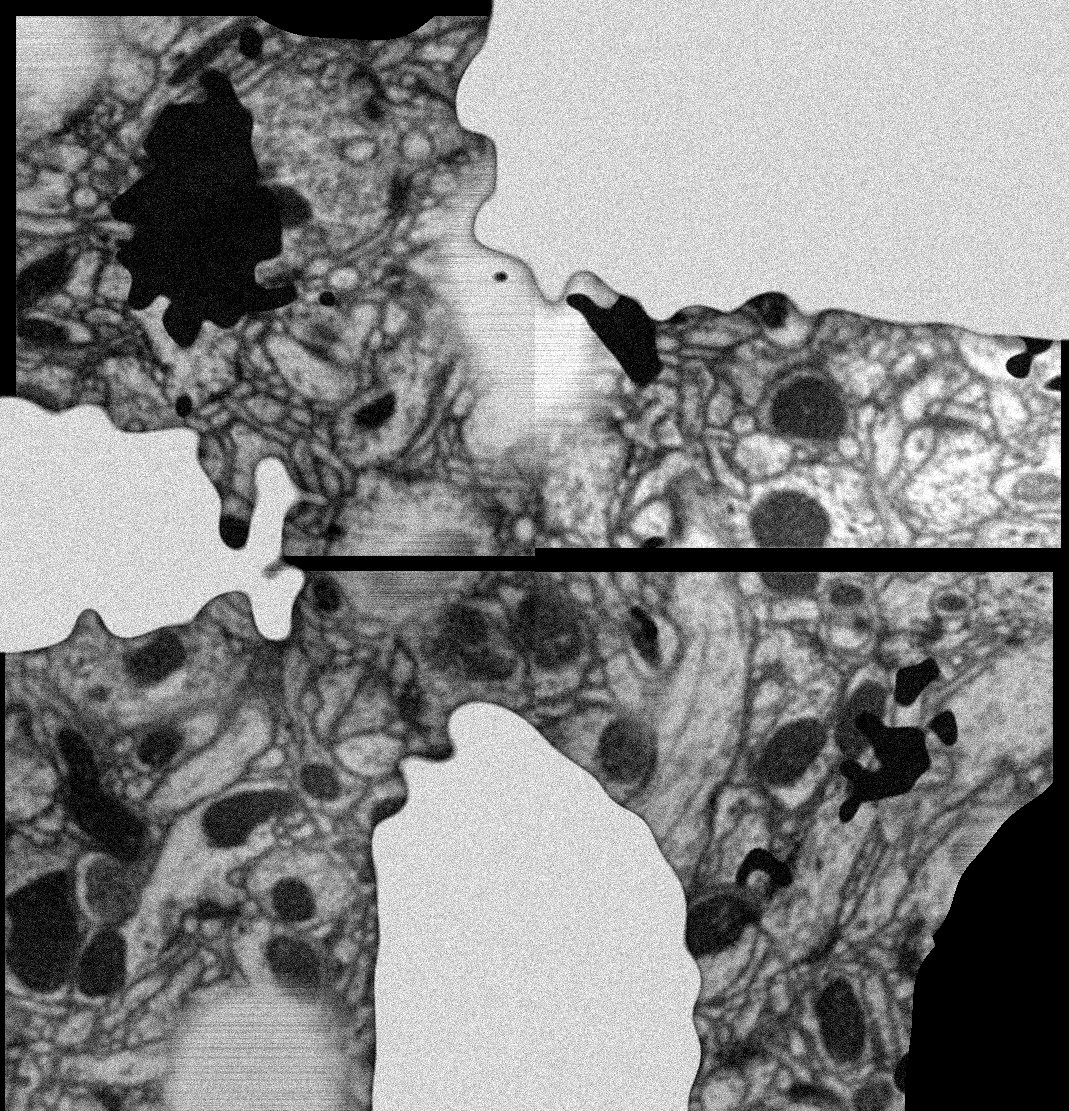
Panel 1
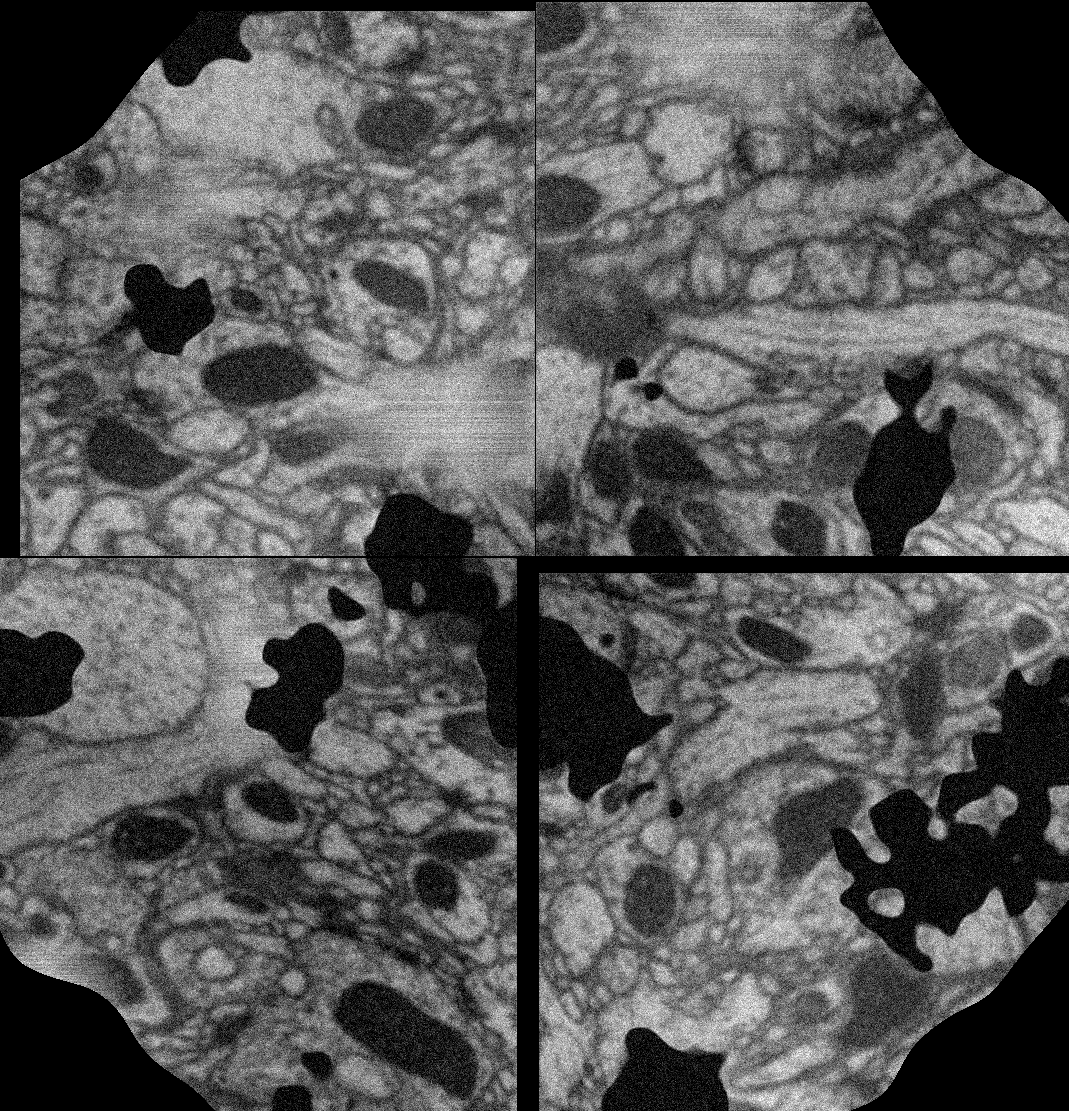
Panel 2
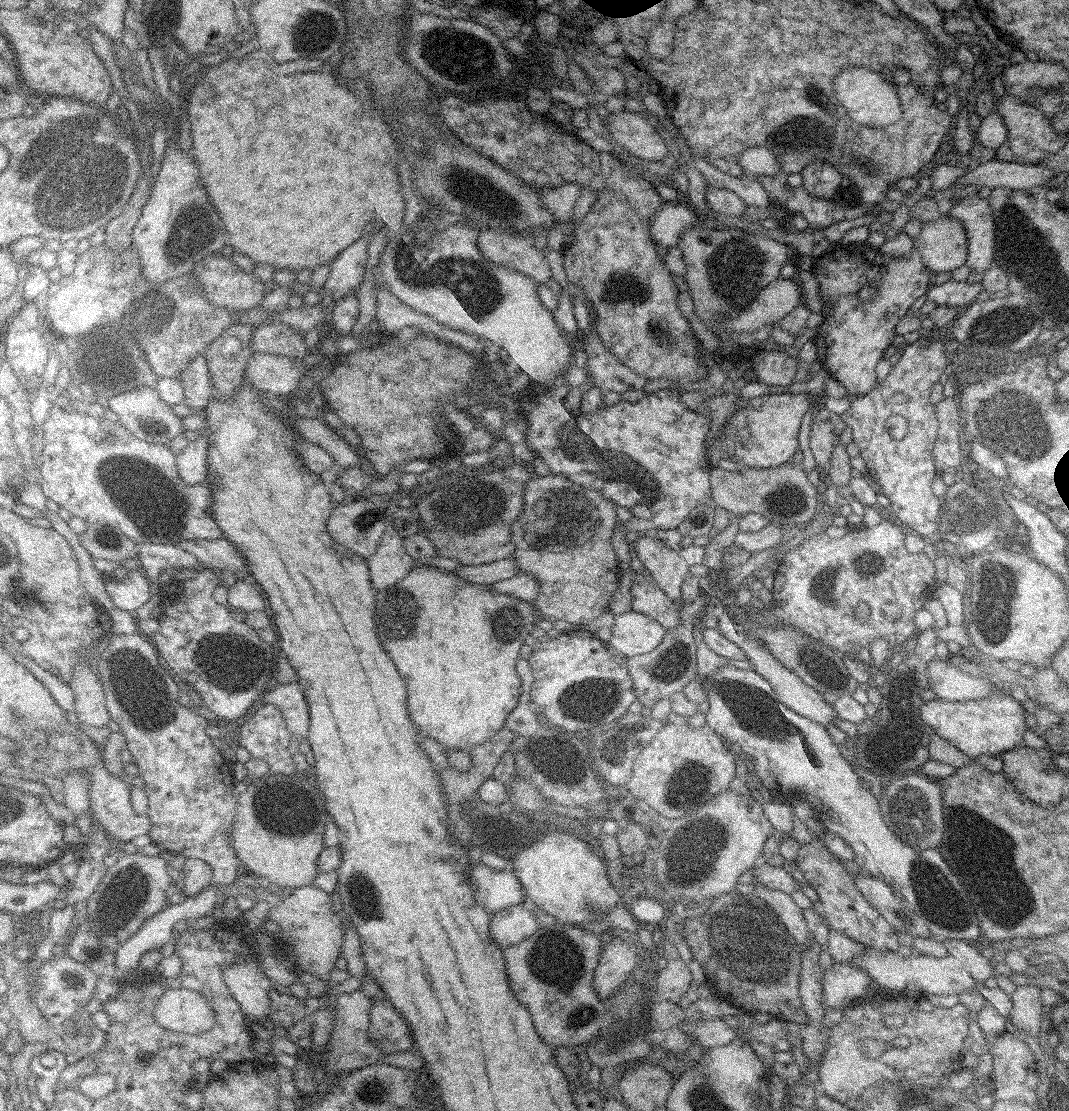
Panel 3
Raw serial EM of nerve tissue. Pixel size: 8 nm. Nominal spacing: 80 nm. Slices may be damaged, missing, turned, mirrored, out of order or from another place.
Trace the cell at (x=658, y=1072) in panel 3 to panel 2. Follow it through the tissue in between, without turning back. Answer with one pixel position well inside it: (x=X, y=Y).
(x=965, y=263)

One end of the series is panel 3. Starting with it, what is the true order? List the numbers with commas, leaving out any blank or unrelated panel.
3, 1, 2

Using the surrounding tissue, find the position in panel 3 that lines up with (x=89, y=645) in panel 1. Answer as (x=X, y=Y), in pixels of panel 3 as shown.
(x=886, y=601)

